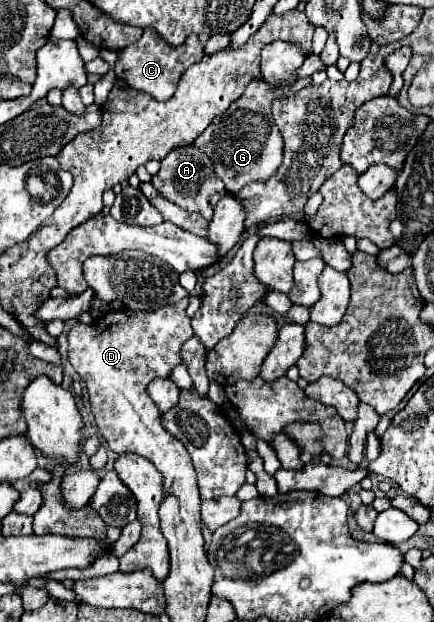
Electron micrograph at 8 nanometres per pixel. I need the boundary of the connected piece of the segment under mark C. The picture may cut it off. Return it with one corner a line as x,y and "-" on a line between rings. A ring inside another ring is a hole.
147,27
147,29
143,29
143,35
141,35
139,41
135,41
133,45
117,51
117,55
119,57
117,57
117,63
115,63
113,71
117,73
119,79
123,79
135,91
147,93
157,101
167,101
175,93
179,77
191,65
195,65
203,59
203,45
199,43
197,35
189,35
183,45
171,47
155,33
155,29

